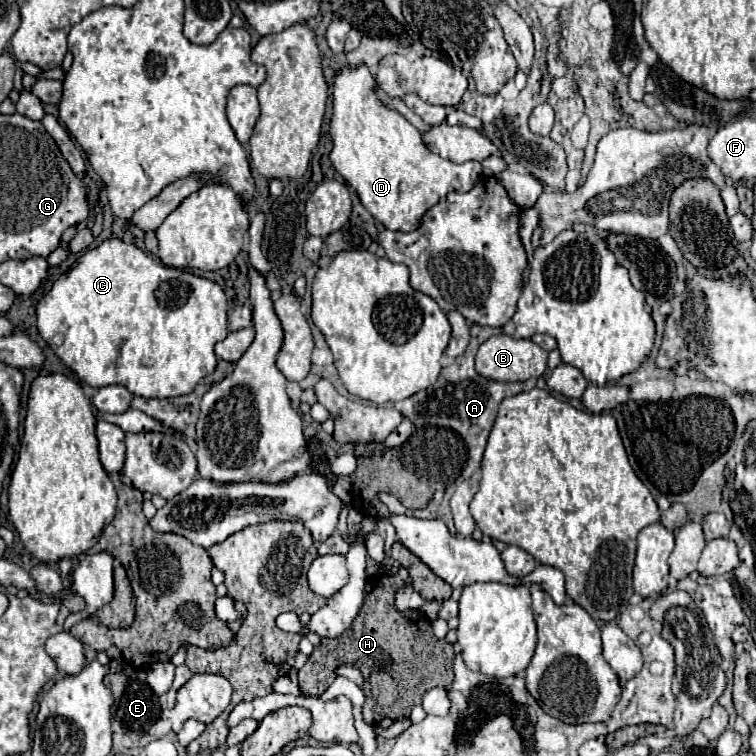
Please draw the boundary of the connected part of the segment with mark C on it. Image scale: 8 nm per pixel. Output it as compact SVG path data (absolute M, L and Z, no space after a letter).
M110 238L106 242L102 242L98 248L94 250L86 250L78 260L76 260L76 266L72 270L68 270L66 274L62 274L52 290L38 302L36 306L36 318L38 318L38 330L40 330L40 336L46 340L46 344L58 354L58 358L88 386L92 388L104 388L104 386L112 386L112 384L120 384L124 388L128 388L132 394L136 396L142 396L142 398L170 398L170 396L184 396L184 394L190 394L194 390L194 386L208 374L214 372L216 368L216 356L214 356L214 346L216 342L224 340L228 330L228 320L226 320L226 312L228 312L228 306L226 306L226 294L224 290L206 280L206 278L200 278L200 276L194 276L190 272L184 272L184 270L178 270L178 268L170 268L170 266L164 266L162 262L154 260L152 256L148 256L146 252L142 252L140 248L136 248L134 244L126 244L118 238Z

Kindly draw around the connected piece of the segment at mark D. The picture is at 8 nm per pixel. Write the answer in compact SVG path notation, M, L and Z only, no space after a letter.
M366 66L344 68L342 72L338 72L334 80L334 116L330 120L330 136L334 140L330 160L336 172L348 182L348 186L352 186L358 192L364 208L392 232L418 230L424 214L438 200L446 198L446 194L452 190L456 192L472 190L474 184L478 182L478 176L480 178L484 176L480 162L456 164L430 152L420 142L420 132L404 116L382 106L382 98L378 96L378 92L374 92L374 76Z

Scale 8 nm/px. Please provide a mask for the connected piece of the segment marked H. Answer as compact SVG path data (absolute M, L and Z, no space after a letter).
M378 574L378 576L374 576L374 578L370 578L370 580L368 580L368 582L366 582L366 598L364 598L364 606L362 606L362 612L360 612L360 614L358 614L358 618L356 618L356 620L354 620L354 624L352 624L352 626L350 626L350 628L348 628L348 630L346 630L346 632L344 632L344 634L342 634L342 636L338 636L338 638L334 638L334 640L322 640L322 644L320 644L320 646L318 646L318 648L314 648L314 652L312 652L312 654L310 654L310 658L308 658L308 662L306 662L306 664L304 664L304 666L302 666L302 668L300 668L300 670L298 670L298 686L300 686L300 690L302 690L302 694L304 694L304 696L320 696L320 694L324 694L324 692L326 692L326 688L328 688L328 686L330 686L330 684L332 684L332 680L334 680L334 678L336 678L336 676L334 676L334 670L336 670L336 668L338 668L338 666L340 666L340 662L352 662L352 664L354 664L354 666L358 666L358 668L360 668L360 670L362 670L362 674L372 674L372 672L376 672L376 674L372 674L372 676L370 676L370 680L368 680L368 682L370 682L370 686L372 686L372 694L374 694L374 696L376 696L376 700L378 700L378 702L380 702L380 704L382 704L382 706L384 706L384 708L386 708L386 706L388 706L388 708L390 708L390 710L394 710L394 708L396 708L396 710L398 710L398 692L400 692L400 712L390 712L390 710L388 710L388 708L386 708L386 710L382 710L382 706L380 706L380 704L378 704L378 702L376 702L376 700L374 700L374 696L372 696L372 694L370 694L370 686L368 686L368 682L366 682L366 684L364 684L364 694L366 694L366 704L364 704L364 720L366 720L366 724L372 724L372 726L376 726L376 724L380 724L380 722L382 722L382 720L384 720L384 718L392 718L392 720L402 720L402 718L408 718L408 716L410 716L410 712L412 712L412 708L414 708L414 706L418 706L418 704L420 704L420 702L422 702L422 696L424 696L424 694L426 694L426 692L428 692L428 690L430 690L430 688L434 688L434 686L442 686L442 688L448 688L448 686L450 686L450 684L452 684L452 680L454 680L454 672L452 672L452 662L454 662L454 652L452 652L452 650L450 650L450 656L448 656L448 654L410 654L410 646L430 646L430 642L432 642L432 640L434 640L434 638L436 638L436 636L434 636L434 632L432 632L432 626L430 626L430 620L428 620L428 618L426 618L426 616L424 616L424 614L420 614L420 612L410 612L410 614L406 614L406 612L398 612L398 610L394 610L394 590L398 590L398 578L386 578L386 574Z

